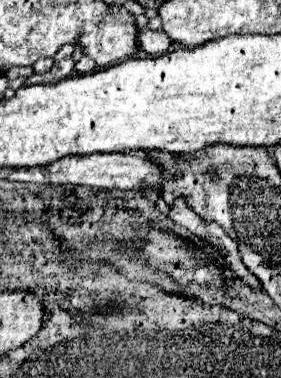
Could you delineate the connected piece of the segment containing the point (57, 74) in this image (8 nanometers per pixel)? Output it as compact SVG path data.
M68 57L68 59L56 61L54 67L52 67L48 73L28 77L28 79L24 81L24 85L36 85L36 83L58 83L58 81L66 79L68 75L72 75L72 71L74 71L74 61L72 61L72 57Z

